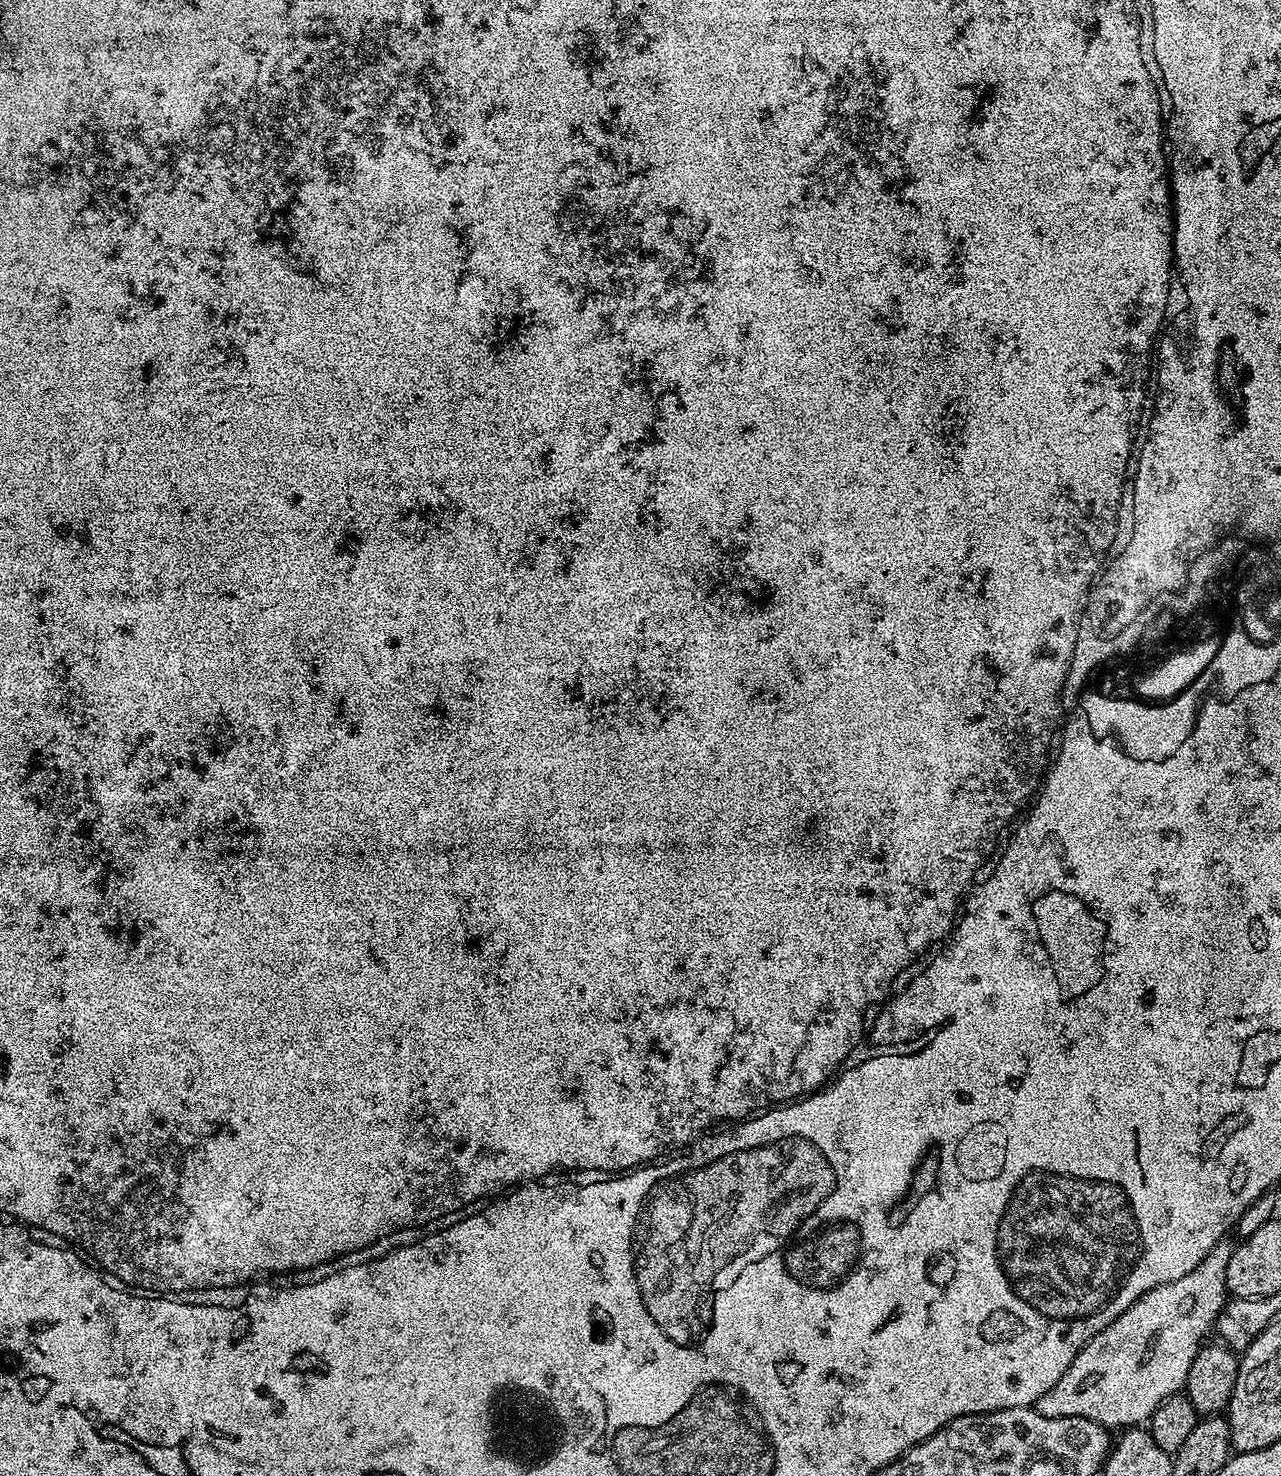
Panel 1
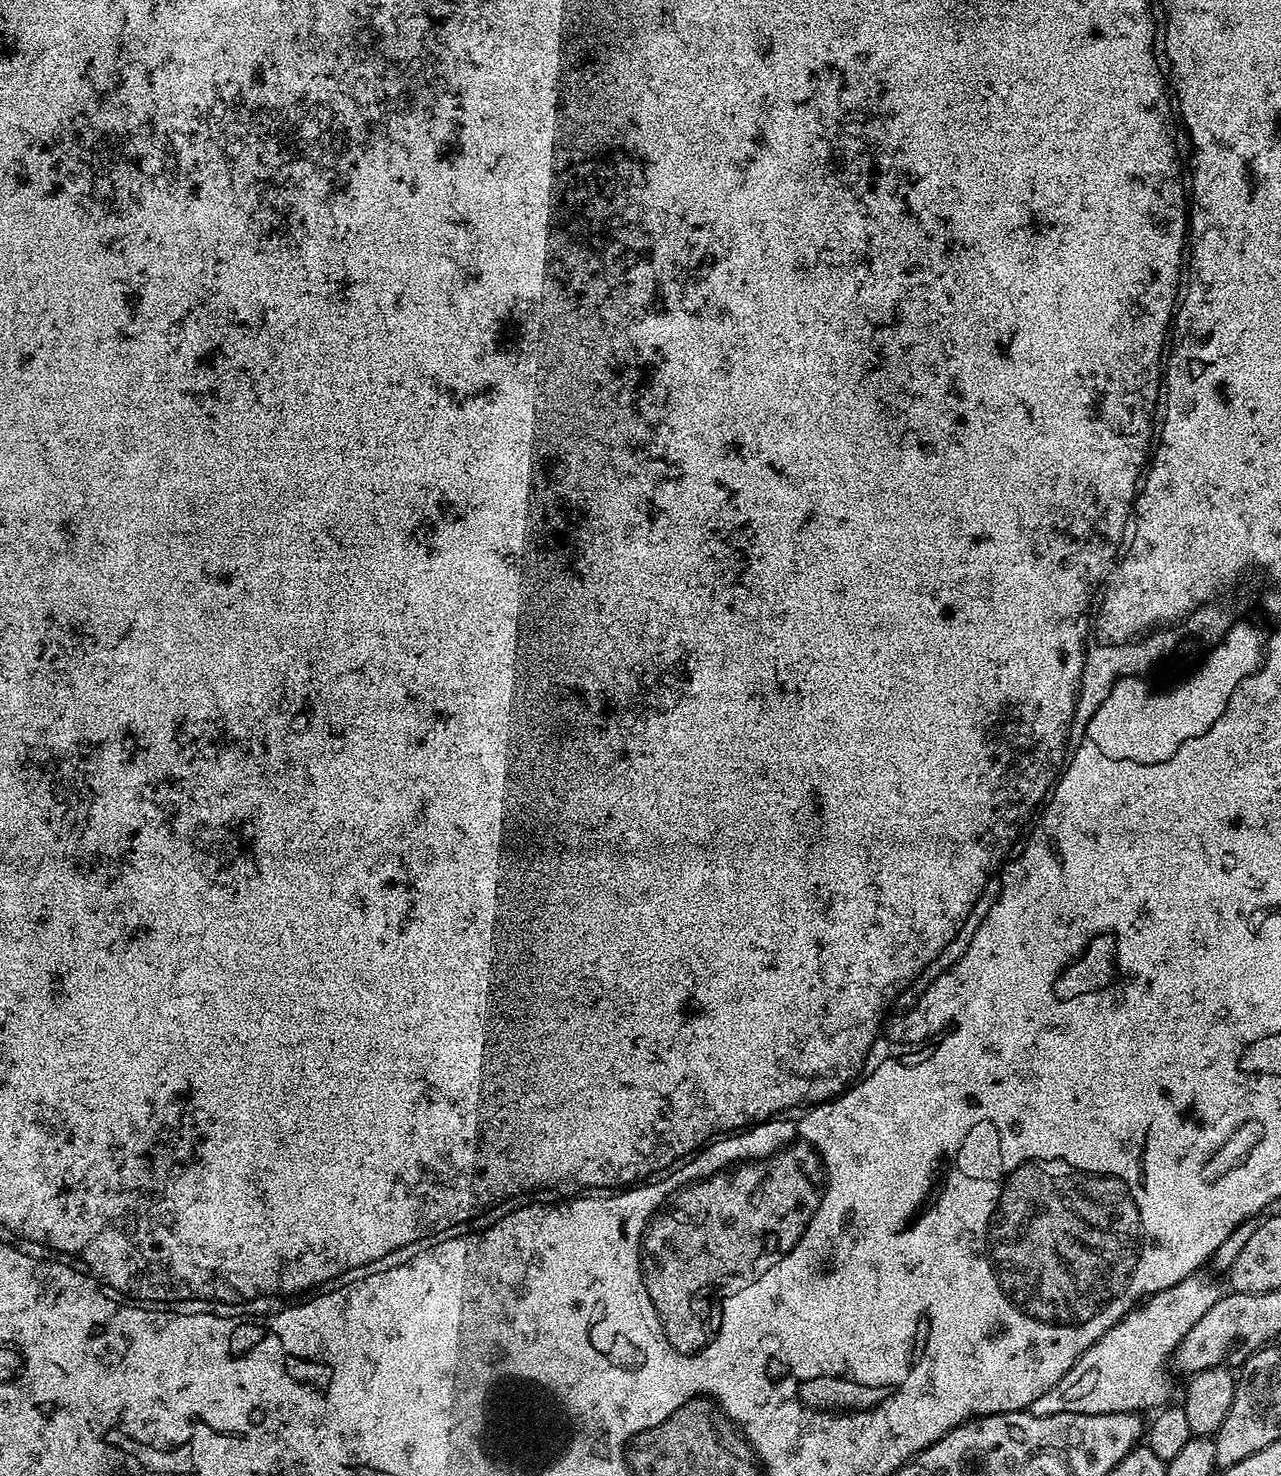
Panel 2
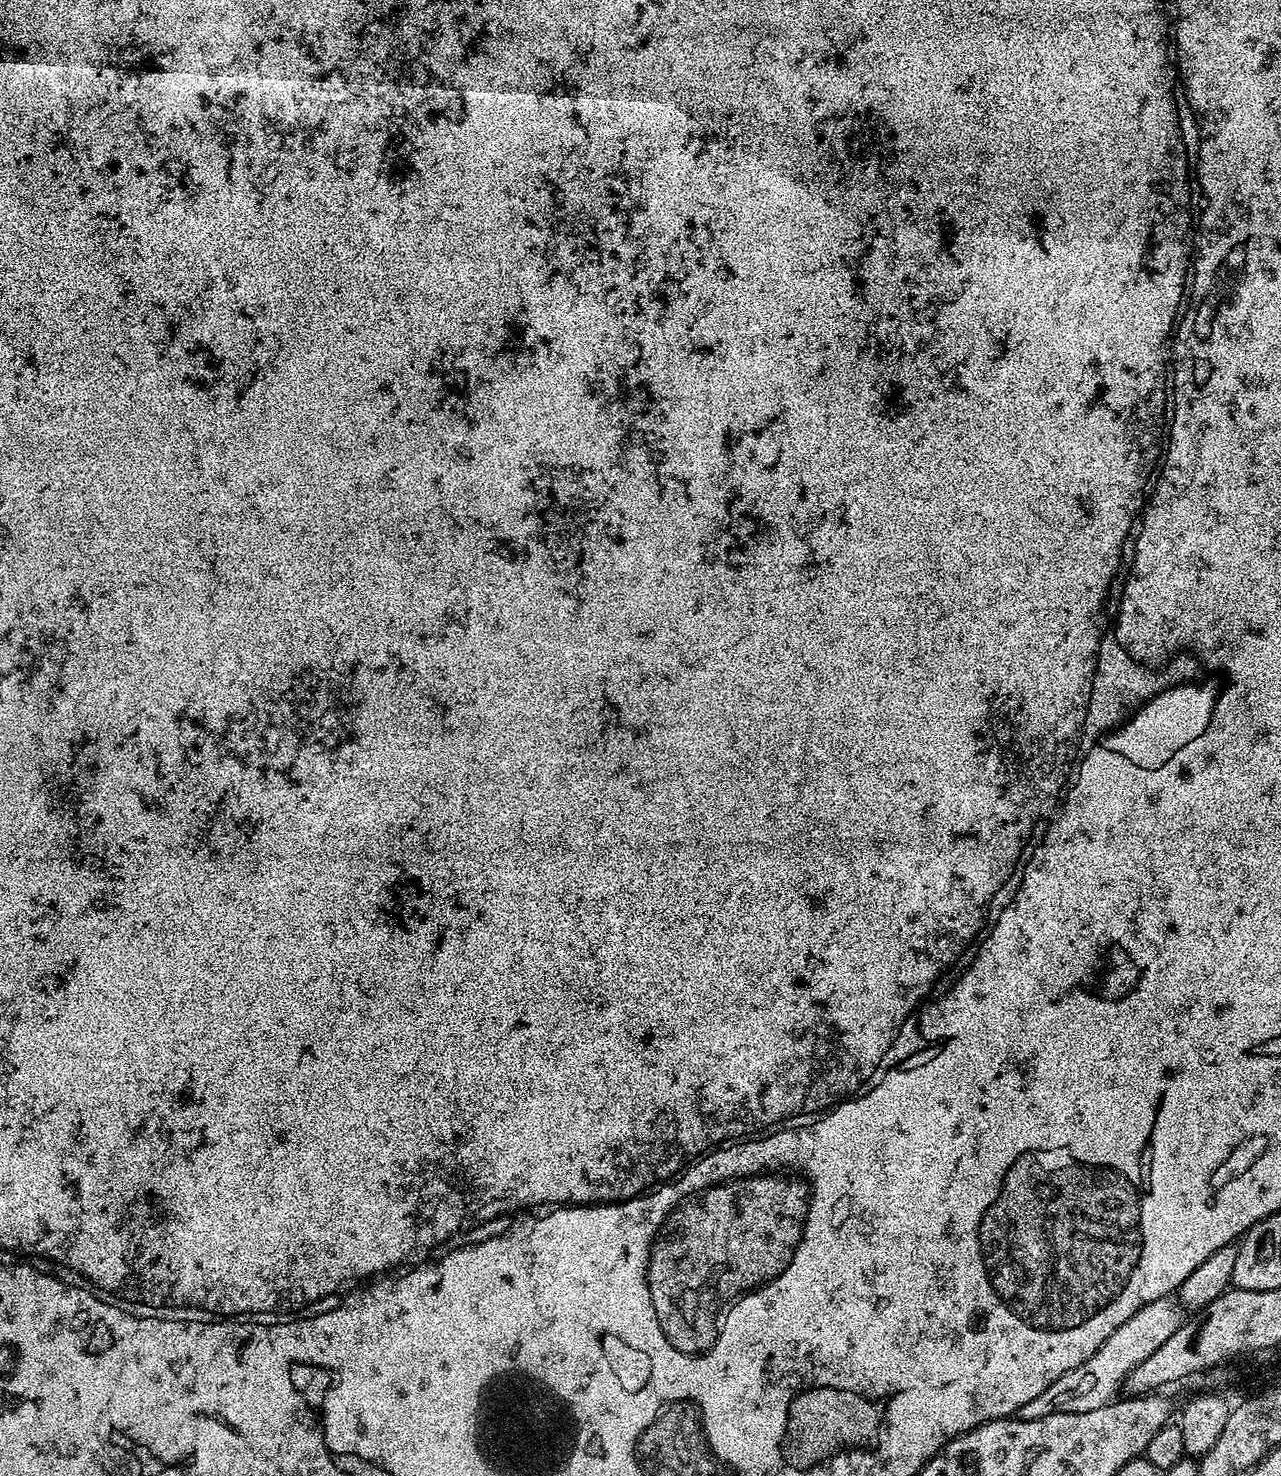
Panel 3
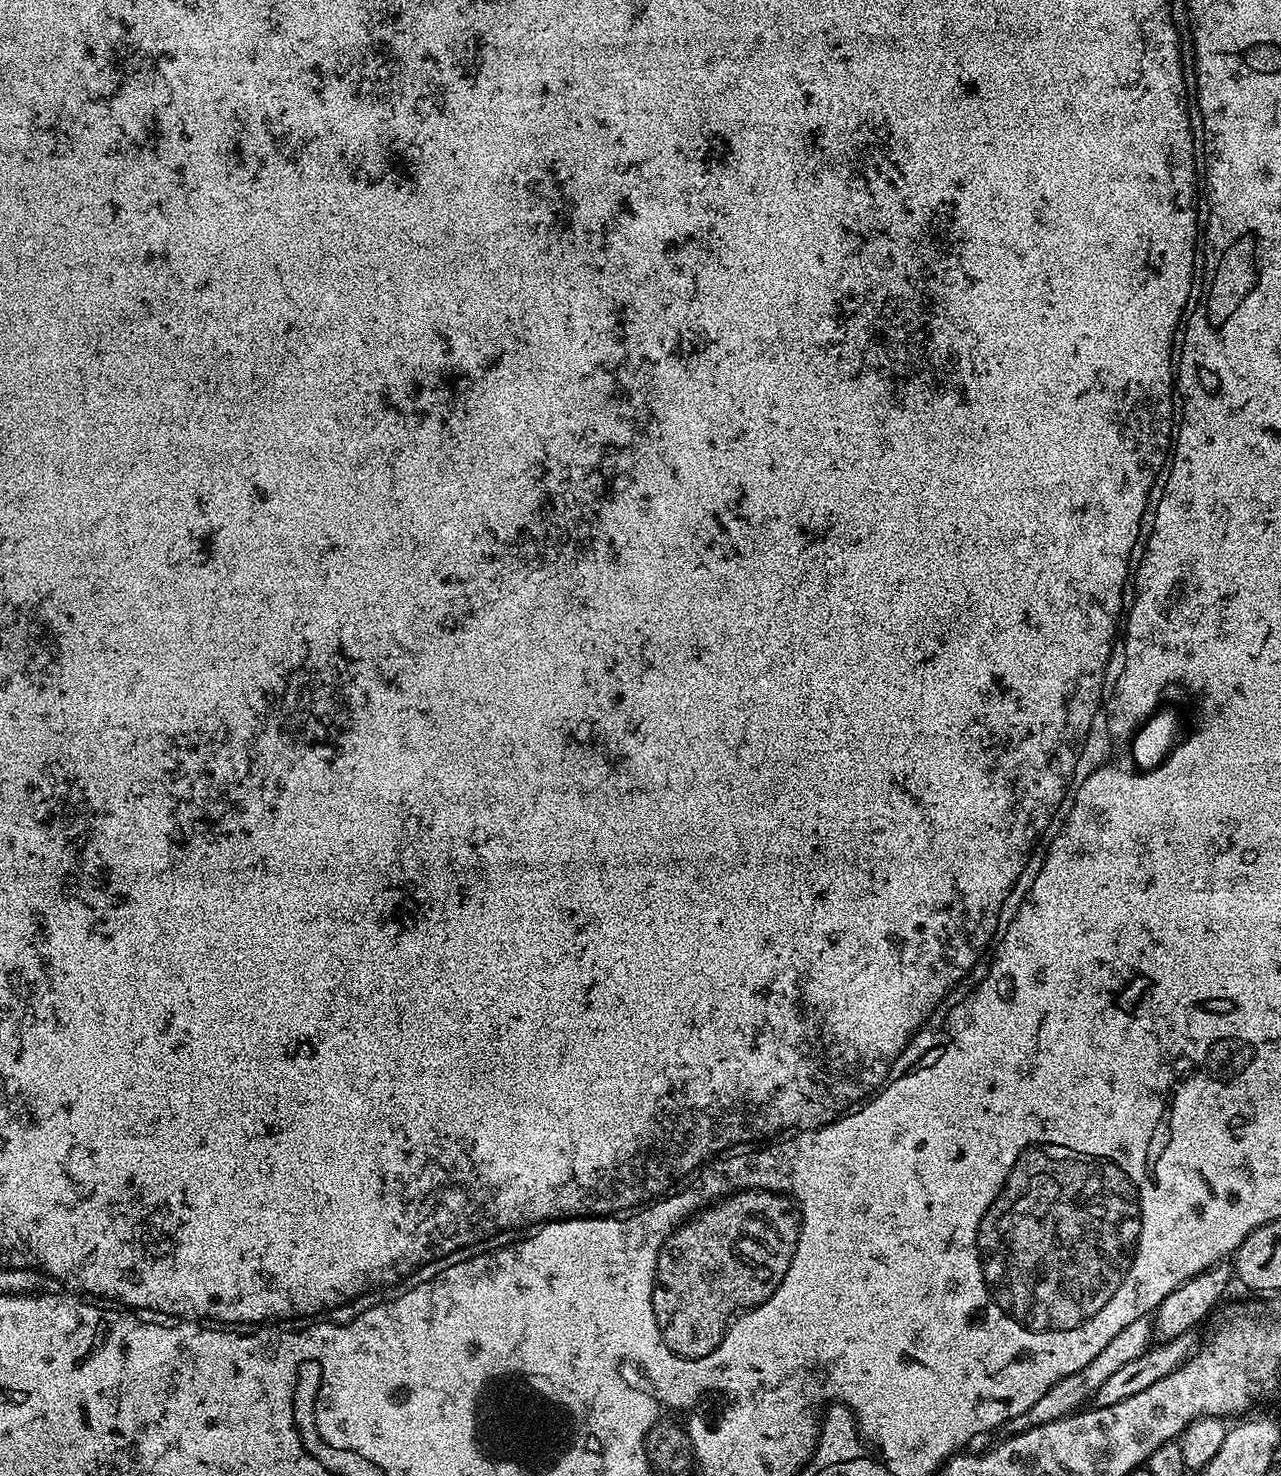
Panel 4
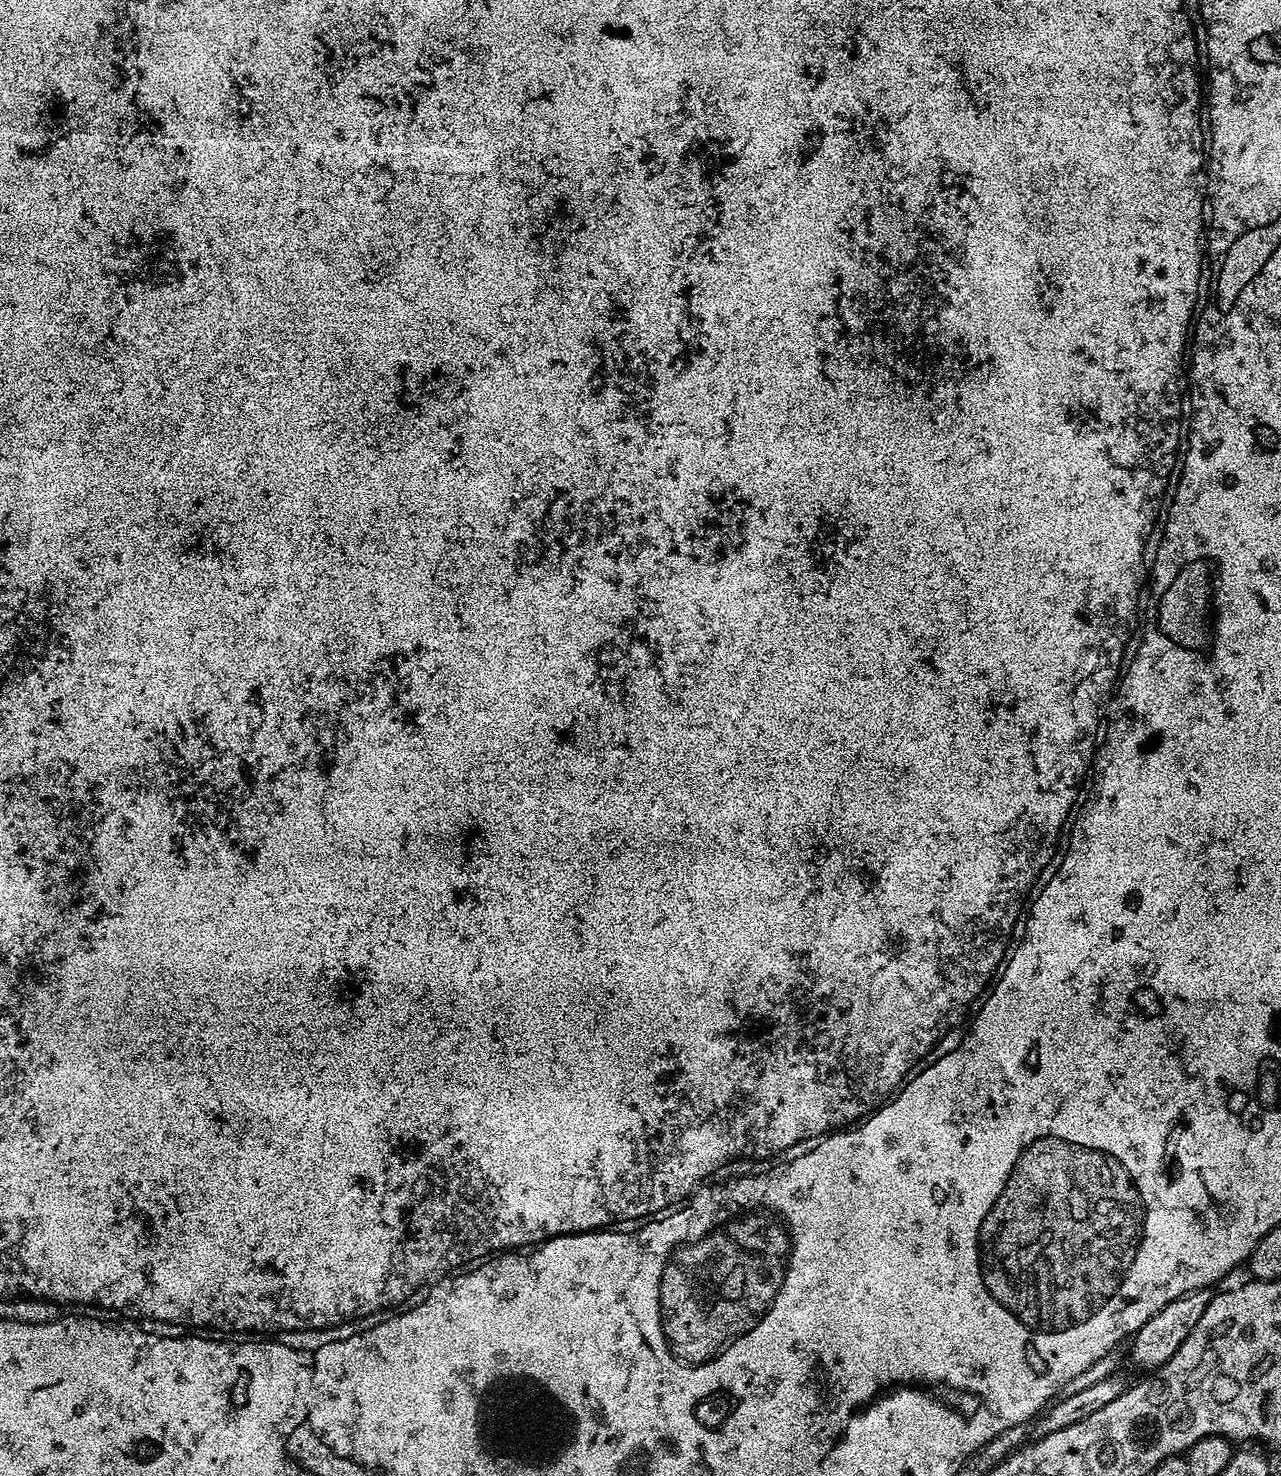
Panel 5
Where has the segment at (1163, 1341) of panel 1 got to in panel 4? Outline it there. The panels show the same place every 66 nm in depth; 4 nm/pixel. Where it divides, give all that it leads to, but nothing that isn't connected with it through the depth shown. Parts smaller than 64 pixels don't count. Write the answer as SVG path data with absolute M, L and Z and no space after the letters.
M1145 1318L1138 1322L1130 1322L1130 1326L1126 1326L1126 1330L1121 1330L1110 1341L1110 1346L1106 1346L1106 1350L1102 1350L1102 1354L1098 1354L1098 1358L1093 1358L1087 1366L1082 1366L1082 1370L1078 1370L1078 1374L1070 1374L1059 1380L1054 1386L1050 1386L1050 1390L1046 1390L1046 1394L1042 1394L1042 1398L1038 1398L1038 1402L1034 1402L1034 1406L1030 1406L1030 1410L1018 1414L1018 1418L1007 1420L1003 1431L1008 1436L1017 1436L1026 1430L1034 1430L1038 1426L1060 1420L1063 1416L1070 1416L1073 1412L1083 1409L1095 1397L1098 1386L1102 1386L1102 1382L1106 1382L1106 1378L1110 1378L1110 1374L1116 1373L1126 1362L1130 1362L1148 1351L1153 1340L1154 1324L1151 1319Z

